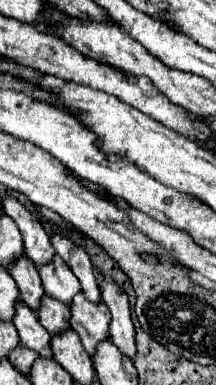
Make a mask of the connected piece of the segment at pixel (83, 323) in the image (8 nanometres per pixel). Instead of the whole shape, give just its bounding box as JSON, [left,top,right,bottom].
[70,292,110,356]

